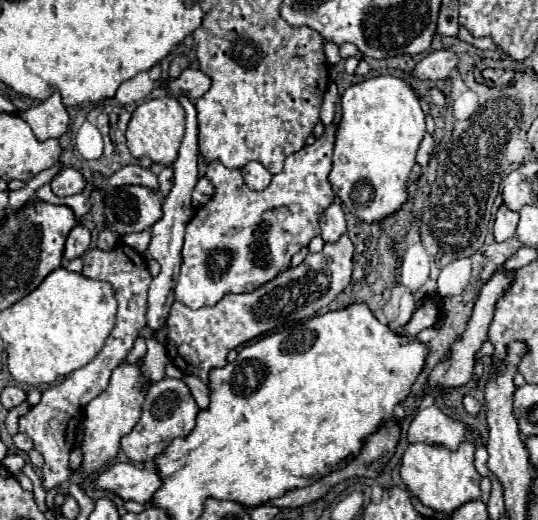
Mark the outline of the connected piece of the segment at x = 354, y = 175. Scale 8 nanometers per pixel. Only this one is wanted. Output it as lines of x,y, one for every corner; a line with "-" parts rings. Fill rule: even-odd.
374,76
352,84
342,94
340,104
342,118
336,130
334,164
328,180
352,216
376,222
396,212
408,198
406,180
426,134
424,112
412,86
396,76

